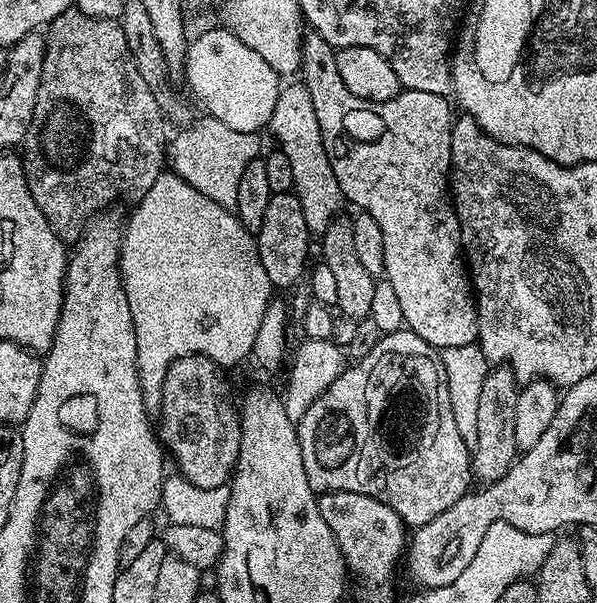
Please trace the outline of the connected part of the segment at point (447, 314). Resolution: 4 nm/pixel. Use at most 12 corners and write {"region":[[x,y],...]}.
{"region":[[300,43],[341,195],[374,216],[403,325],[473,345],[450,197],[454,113],[354,96]]}

